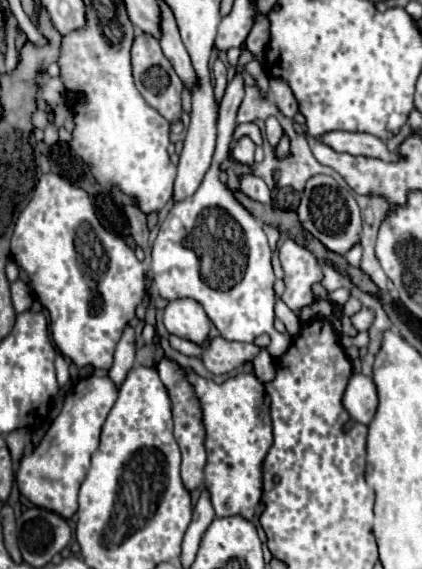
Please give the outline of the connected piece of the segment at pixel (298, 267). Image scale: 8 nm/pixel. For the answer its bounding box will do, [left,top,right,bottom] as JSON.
[279,240,323,312]

